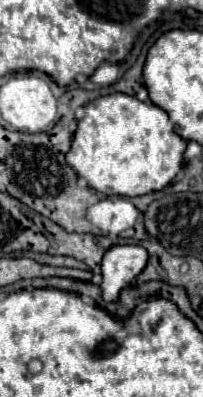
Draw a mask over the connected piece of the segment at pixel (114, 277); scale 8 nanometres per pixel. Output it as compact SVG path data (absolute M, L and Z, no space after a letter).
M115 245L103 255L101 289L105 301L117 301L119 291L135 281L147 265L147 251L141 245Z

